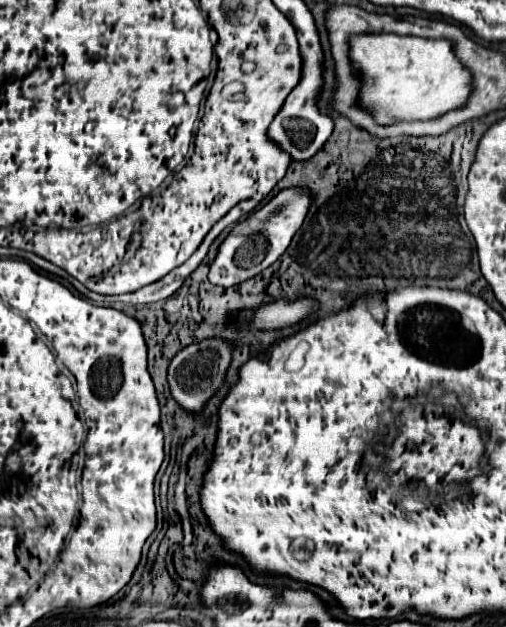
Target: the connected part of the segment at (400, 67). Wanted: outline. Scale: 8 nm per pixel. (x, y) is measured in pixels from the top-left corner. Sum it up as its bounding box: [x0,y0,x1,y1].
[350,34,470,124]

